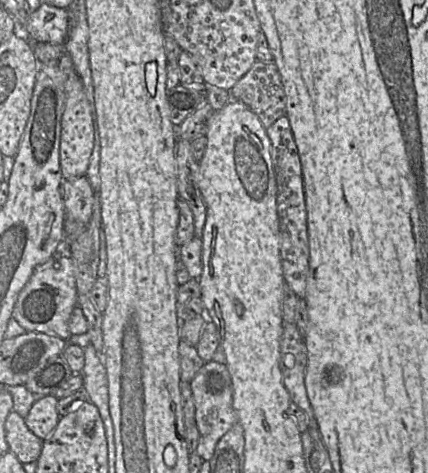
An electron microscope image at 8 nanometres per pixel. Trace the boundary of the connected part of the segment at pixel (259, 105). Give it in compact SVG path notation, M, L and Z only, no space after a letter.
M257 60L232 87L230 97L254 112L266 129L286 116L286 94L274 62Z

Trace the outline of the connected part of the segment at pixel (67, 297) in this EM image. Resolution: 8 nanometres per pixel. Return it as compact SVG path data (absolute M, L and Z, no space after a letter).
M57 250L46 262L38 266L21 290L15 303L12 317L27 331L58 336L65 341L72 336L68 322L77 306L75 266L71 257L61 255Z

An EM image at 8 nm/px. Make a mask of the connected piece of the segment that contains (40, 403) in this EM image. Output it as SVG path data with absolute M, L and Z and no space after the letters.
M54 396L41 397L35 401L24 418L29 430L42 440L52 434L59 422L57 402L58 399Z

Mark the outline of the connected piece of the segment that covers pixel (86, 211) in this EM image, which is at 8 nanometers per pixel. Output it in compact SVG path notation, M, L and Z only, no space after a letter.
M87 177L64 179L61 194L67 218L88 225L93 212L93 189Z

